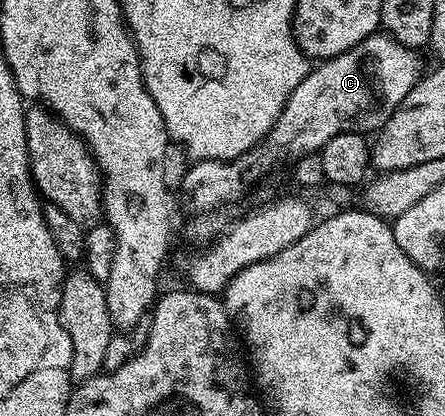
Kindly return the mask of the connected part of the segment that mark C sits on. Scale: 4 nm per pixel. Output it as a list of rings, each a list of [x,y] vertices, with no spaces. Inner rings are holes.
[[[374,33],[366,37],[359,45],[355,45],[347,53],[334,59],[318,62],[295,85],[295,93],[287,97],[287,105],[283,105],[283,113],[275,121],[268,135],[258,146],[243,153],[237,159],[199,159],[192,164],[193,168],[181,179],[181,199],[189,213],[217,213],[228,203],[233,203],[260,175],[265,175],[276,163],[284,159],[296,161],[303,155],[320,152],[322,147],[331,141],[331,137],[339,137],[339,133],[376,133],[381,126],[399,109],[399,105],[411,93],[411,89],[421,79],[423,68],[421,59],[412,47],[397,43],[388,33]]]

